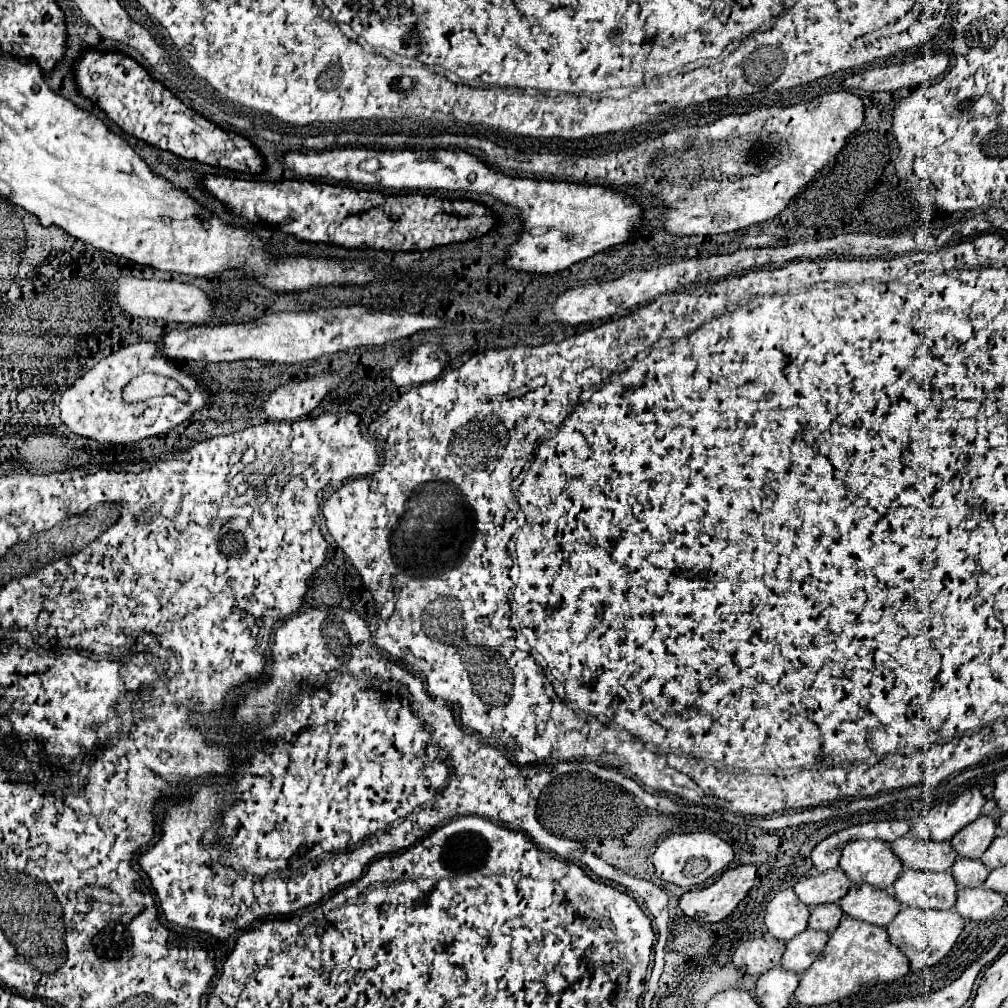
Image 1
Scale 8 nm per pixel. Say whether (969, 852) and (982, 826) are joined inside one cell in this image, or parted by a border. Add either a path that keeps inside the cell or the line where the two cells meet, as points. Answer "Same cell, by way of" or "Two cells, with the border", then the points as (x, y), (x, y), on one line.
Same cell, by way of (975, 839)

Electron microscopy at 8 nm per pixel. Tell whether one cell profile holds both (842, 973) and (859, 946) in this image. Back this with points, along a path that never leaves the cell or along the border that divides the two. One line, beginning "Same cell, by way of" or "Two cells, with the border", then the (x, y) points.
Same cell, by way of (848, 959)

